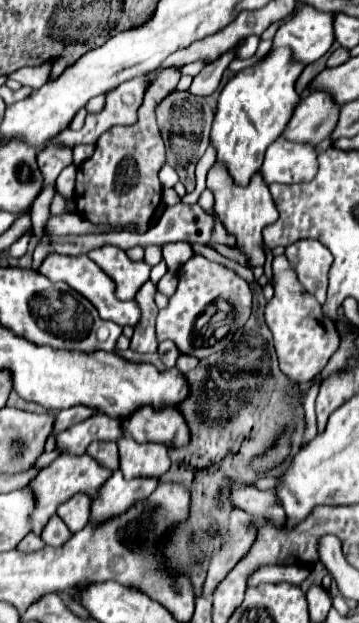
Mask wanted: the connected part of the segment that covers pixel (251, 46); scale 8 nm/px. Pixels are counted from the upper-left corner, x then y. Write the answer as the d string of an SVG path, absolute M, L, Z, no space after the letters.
M251 36L251 38L247 38L245 44L237 50L237 58L251 58L251 56L257 52L259 42L261 42L259 36Z

